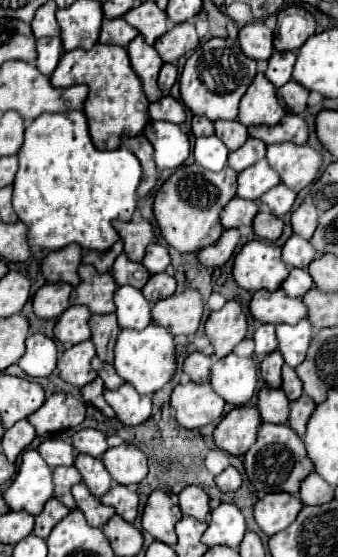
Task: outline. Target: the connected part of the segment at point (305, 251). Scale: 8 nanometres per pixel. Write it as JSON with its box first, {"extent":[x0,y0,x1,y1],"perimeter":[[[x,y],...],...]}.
{"extent":[281,234,319,268],"perimeter":[[[293,234],[283,246],[281,246],[281,258],[285,264],[293,266],[293,268],[307,268],[315,258],[319,256],[319,252],[315,252],[315,248],[311,246],[309,240]]]}

